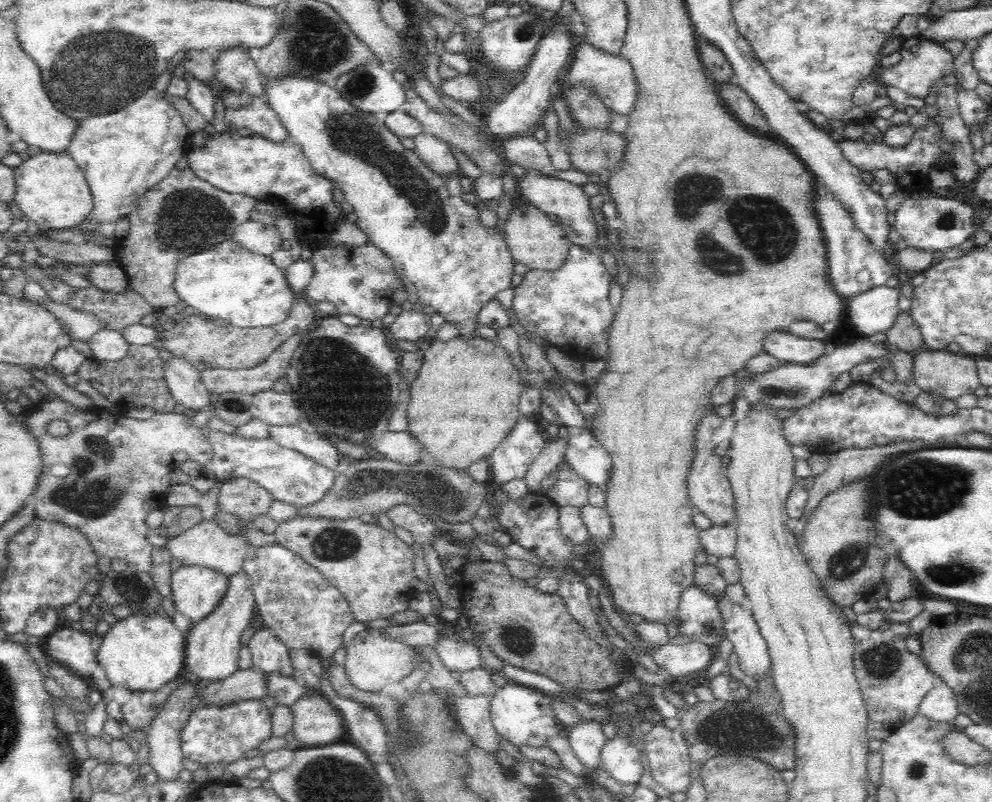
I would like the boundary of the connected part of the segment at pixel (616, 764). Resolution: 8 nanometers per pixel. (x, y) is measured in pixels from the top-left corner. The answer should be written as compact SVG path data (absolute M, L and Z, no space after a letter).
M615 735L607 740L601 750L601 764L616 782L622 783L622 786L639 784L643 774L640 753L628 737Z

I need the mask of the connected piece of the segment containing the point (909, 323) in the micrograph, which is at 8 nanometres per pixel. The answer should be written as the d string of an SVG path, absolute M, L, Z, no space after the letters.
M900 311L895 318L894 326L886 330L885 344L888 349L912 352L924 347L924 339L914 319L906 311Z

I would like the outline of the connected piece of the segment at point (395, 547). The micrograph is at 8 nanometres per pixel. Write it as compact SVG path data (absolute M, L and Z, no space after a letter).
M296 515L289 521L279 524L273 534L276 543L285 546L308 564L316 567L322 573L322 577L344 595L356 622L368 625L372 620L388 619L393 614L407 610L408 602L416 594L415 588L411 585L412 578L415 577L413 551L393 531L380 527L375 520L363 523L359 518L334 520Z

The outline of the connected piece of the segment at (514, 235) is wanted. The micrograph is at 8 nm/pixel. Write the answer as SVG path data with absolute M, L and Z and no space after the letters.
M526 201L509 212L505 228L502 231L505 234L505 241L513 262L520 262L520 264L528 266L530 270L558 270L568 256L571 242L568 240L566 232L546 213Z

